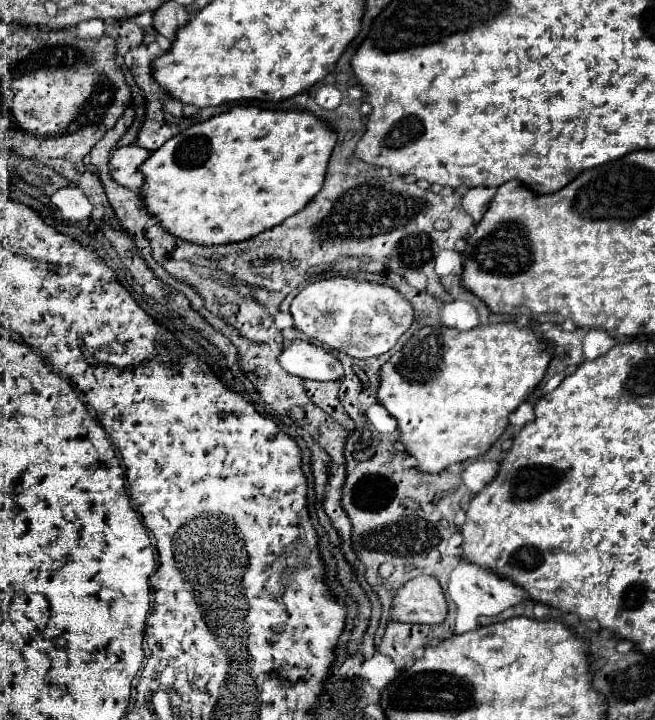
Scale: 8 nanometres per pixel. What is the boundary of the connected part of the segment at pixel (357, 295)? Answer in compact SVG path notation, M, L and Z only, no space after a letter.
M329 278L305 286L291 302L291 316L297 330L353 358L385 354L413 322L411 304L399 292L355 278Z

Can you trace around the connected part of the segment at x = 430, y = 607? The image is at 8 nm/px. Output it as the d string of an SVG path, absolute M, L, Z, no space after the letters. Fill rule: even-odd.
M417 576L401 586L391 604L391 620L407 624L441 624L447 616L443 590L433 576Z

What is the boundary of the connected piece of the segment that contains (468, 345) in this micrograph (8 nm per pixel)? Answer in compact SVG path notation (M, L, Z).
M515 324L477 326L467 332L425 326L381 366L377 400L397 420L397 430L401 432L407 454L417 460L415 468L419 472L437 474L449 464L483 456L497 442L509 424L509 414L525 402L541 382L549 360L547 342L533 330L517 328Z

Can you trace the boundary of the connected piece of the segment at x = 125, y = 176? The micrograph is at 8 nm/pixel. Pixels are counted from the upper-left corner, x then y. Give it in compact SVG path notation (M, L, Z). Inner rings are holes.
M137 144L115 148L113 156L109 160L109 174L111 178L131 190L141 190L139 186L143 184L143 176L139 174L139 166L147 160L149 152L145 148L139 148Z

